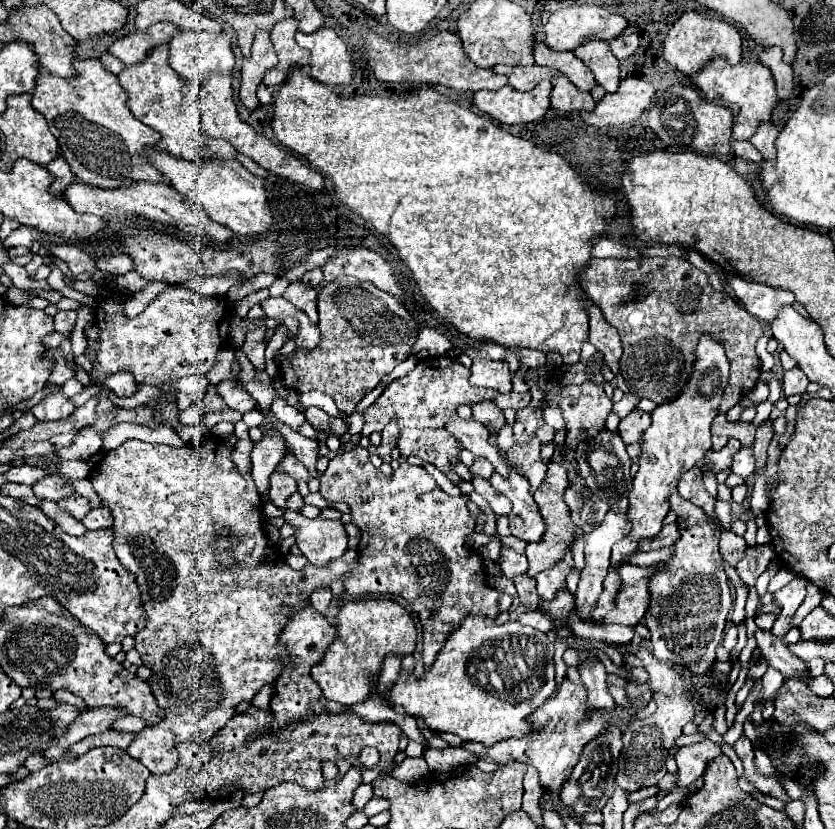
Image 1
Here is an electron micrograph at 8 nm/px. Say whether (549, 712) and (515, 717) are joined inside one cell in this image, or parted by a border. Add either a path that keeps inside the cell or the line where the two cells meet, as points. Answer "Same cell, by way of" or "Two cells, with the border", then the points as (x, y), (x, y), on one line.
Two cells, with the border (522, 736), (532, 732), (533, 727), (529, 722), (529, 716), (554, 694)

